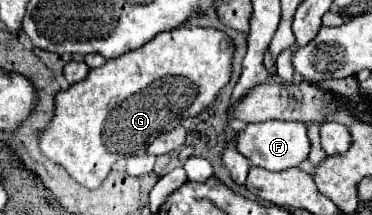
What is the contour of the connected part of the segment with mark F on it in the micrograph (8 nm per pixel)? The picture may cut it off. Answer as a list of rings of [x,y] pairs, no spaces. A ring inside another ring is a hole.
[[[265,121],[265,123],[247,125],[243,131],[239,131],[237,149],[255,167],[263,167],[267,171],[285,171],[289,167],[299,167],[301,161],[305,161],[309,157],[311,141],[307,137],[307,127],[303,123],[297,123],[297,121],[295,123],[289,123],[289,121]]]

